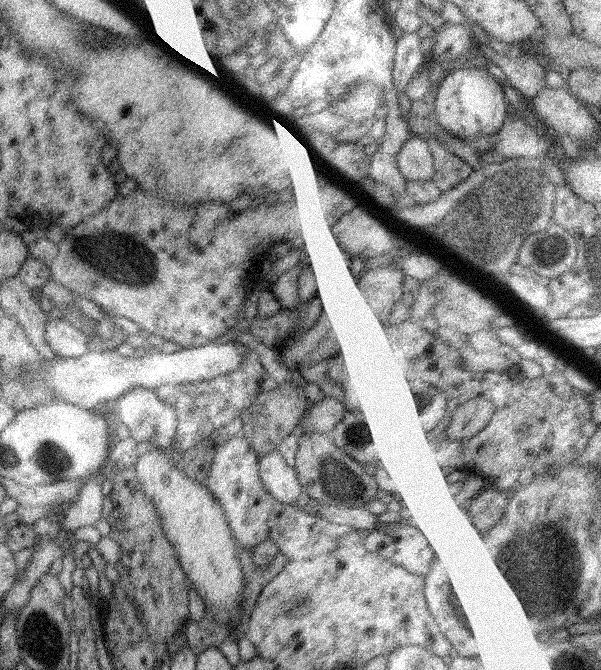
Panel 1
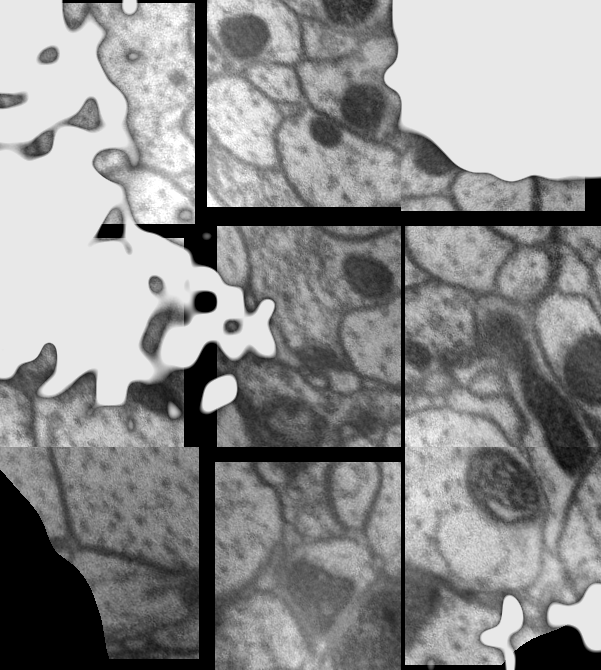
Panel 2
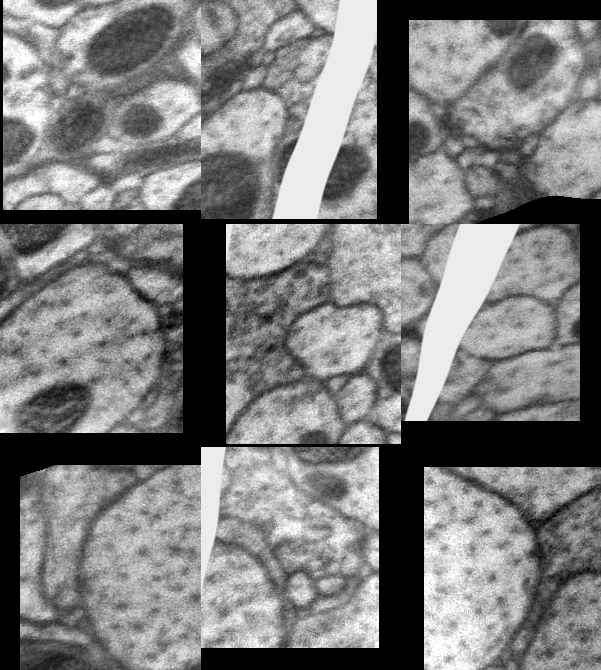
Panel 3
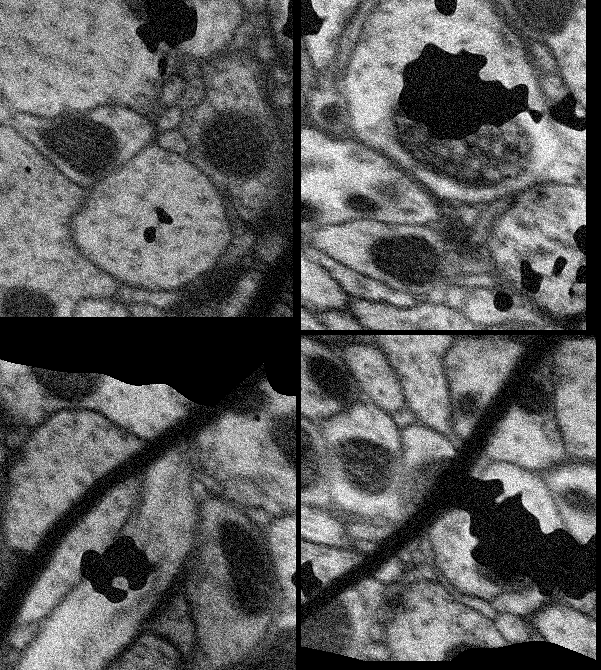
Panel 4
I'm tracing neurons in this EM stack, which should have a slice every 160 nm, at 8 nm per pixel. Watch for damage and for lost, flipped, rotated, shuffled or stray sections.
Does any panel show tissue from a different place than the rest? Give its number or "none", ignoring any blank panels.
1

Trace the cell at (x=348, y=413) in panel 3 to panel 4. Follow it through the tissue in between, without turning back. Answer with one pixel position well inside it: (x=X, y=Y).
(x=379, y=381)

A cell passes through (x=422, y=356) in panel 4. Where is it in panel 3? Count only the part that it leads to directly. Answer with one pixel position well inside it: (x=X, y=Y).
(x=331, y=340)

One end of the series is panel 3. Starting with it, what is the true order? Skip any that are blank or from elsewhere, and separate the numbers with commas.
3, 2, 4

